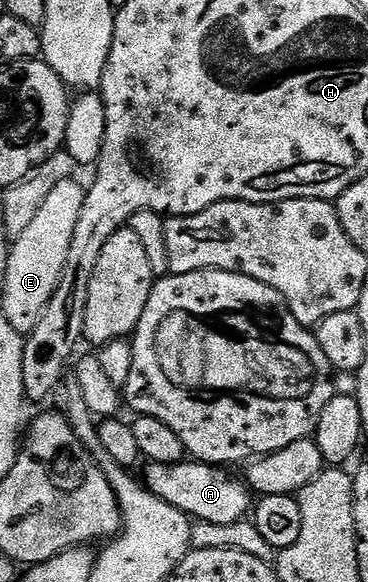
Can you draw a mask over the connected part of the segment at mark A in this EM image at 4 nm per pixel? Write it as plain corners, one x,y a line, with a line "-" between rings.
194,459
177,463
150,463
146,468
141,477
147,490
195,521
228,525
244,520
252,512
253,494
250,488
240,478
239,482
237,478
230,477
226,468
205,465

